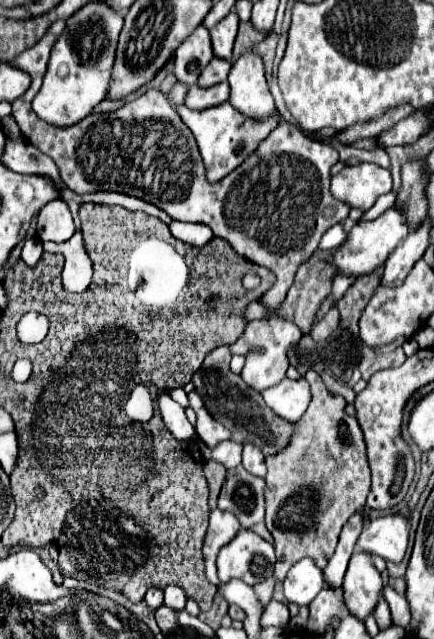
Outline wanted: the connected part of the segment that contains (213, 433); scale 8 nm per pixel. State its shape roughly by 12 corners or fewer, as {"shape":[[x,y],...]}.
{"shape":[[196,392],[188,394],[198,422],[200,440],[214,446],[230,438],[230,430],[216,422]]}

